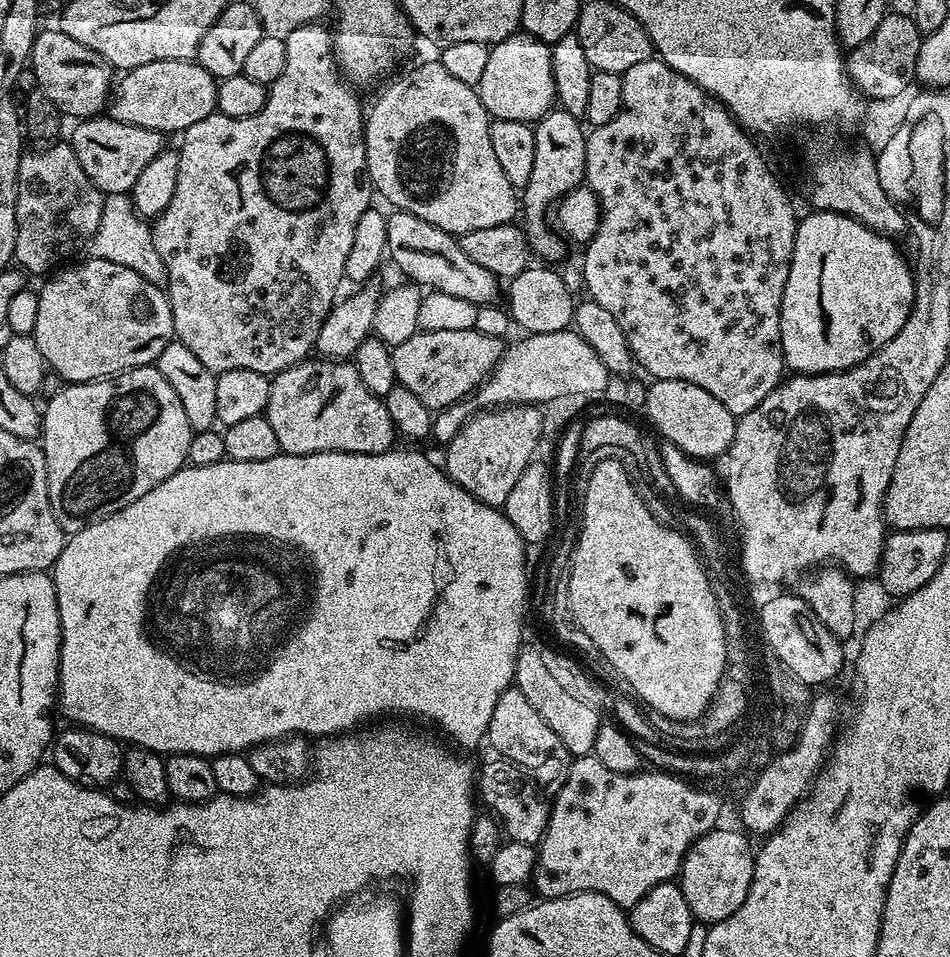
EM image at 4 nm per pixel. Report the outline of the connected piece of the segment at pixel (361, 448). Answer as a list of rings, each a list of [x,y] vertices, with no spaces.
[[[309,358],[301,364],[290,366],[271,377],[270,398],[266,415],[278,437],[281,453],[290,456],[305,456],[315,452],[357,452],[378,454],[387,452],[398,440],[398,433],[381,397],[375,396],[358,378],[355,363],[327,358]]]

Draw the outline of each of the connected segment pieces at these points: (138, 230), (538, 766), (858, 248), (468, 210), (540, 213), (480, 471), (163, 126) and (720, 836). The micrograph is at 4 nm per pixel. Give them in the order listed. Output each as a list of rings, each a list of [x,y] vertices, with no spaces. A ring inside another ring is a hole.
[[[108,194],[104,197],[104,209],[97,232],[90,241],[91,255],[97,260],[118,262],[118,266],[126,266],[134,270],[134,274],[142,274],[146,282],[164,288],[168,282],[166,266],[162,262],[162,254],[154,250],[154,238],[149,221],[136,213],[132,206],[131,195]]]
[[[516,687],[507,688],[502,694],[502,698],[498,698],[498,706],[494,706],[494,714],[490,718],[486,740],[487,743],[492,743],[492,748],[496,751],[493,753],[497,757],[518,765],[521,772],[531,777],[541,789],[555,790],[566,782],[568,767],[572,765],[574,758],[566,750],[566,746],[562,746],[562,738],[558,738],[558,734],[554,734],[554,730],[550,730],[550,726],[546,726],[546,722],[542,722],[542,714],[538,714],[538,710],[534,710],[534,706],[530,706],[526,694],[522,694]]]
[[[812,210],[809,213],[796,225],[794,254],[780,307],[780,341],[784,363],[793,373],[816,376],[819,372],[853,368],[886,346],[910,318],[912,304],[916,302],[916,282],[910,264],[908,269],[903,254],[896,249],[895,239],[841,212]]]
[[[432,58],[425,64],[420,64],[417,68],[409,70],[405,76],[400,76],[366,112],[364,121],[364,145],[366,146],[366,162],[368,163],[368,178],[377,193],[380,192],[392,203],[393,209],[409,212],[442,230],[453,234],[469,232],[470,230],[486,230],[486,226],[502,226],[513,223],[518,216],[518,192],[510,186],[510,181],[502,171],[502,166],[498,162],[498,157],[494,154],[494,149],[490,143],[490,117],[480,101],[479,91],[473,85],[466,82],[458,82],[454,74],[446,71],[446,66],[440,64],[439,59]]]
[[[556,106],[534,124],[534,171],[530,173],[530,182],[522,189],[522,227],[528,236],[529,249],[535,255],[537,252],[544,262],[556,262],[552,260],[564,256],[565,241],[550,227],[550,209],[560,197],[585,183],[586,128],[580,123],[577,117]]]
[[[510,404],[477,411],[460,427],[456,437],[447,441],[448,453],[442,459],[442,464],[448,477],[491,508],[503,509],[510,490],[514,490],[514,482],[518,482],[522,470],[526,470],[526,466],[533,463],[535,456],[532,455],[540,444],[540,431],[544,428],[544,416],[540,412],[543,411],[535,404]]]
[[[195,60],[146,62],[146,66],[129,68],[121,76],[124,77],[119,77],[110,97],[110,115],[118,122],[146,126],[165,134],[182,134],[194,122],[202,122],[202,118],[217,111],[218,81]]]
[[[717,826],[705,836],[699,836],[688,847],[680,867],[678,883],[686,898],[686,906],[690,906],[693,917],[699,923],[709,926],[717,924],[719,920],[730,918],[730,914],[734,914],[734,910],[746,902],[756,861],[754,848],[748,845],[749,837],[740,832]]]

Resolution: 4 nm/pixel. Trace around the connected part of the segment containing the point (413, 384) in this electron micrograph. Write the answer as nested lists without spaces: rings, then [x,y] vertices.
[[[477,328],[470,330],[430,330],[422,332],[417,330],[406,342],[392,349],[394,374],[397,384],[406,386],[410,394],[418,394],[418,399],[433,410],[448,408],[452,404],[461,403],[465,398],[471,397],[476,389],[492,374],[492,369],[504,355],[506,344],[501,338],[490,338],[482,334]]]

